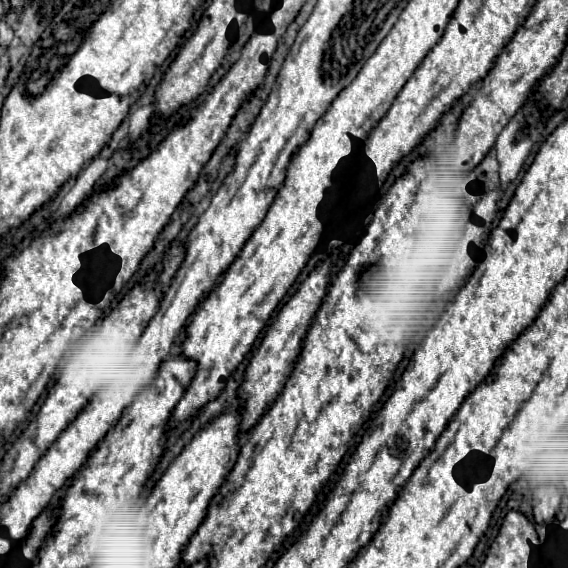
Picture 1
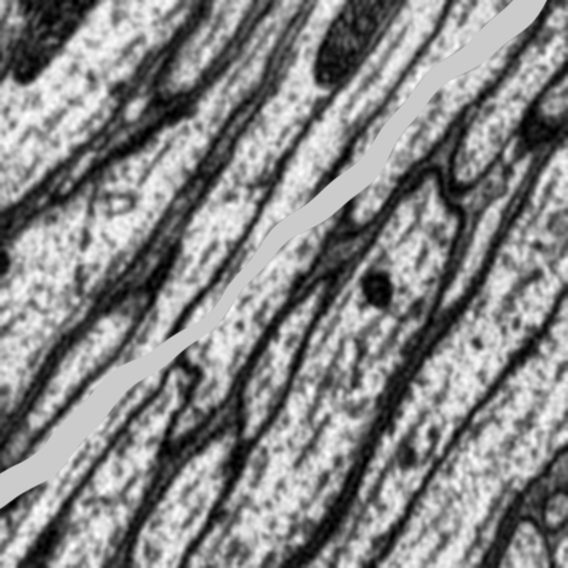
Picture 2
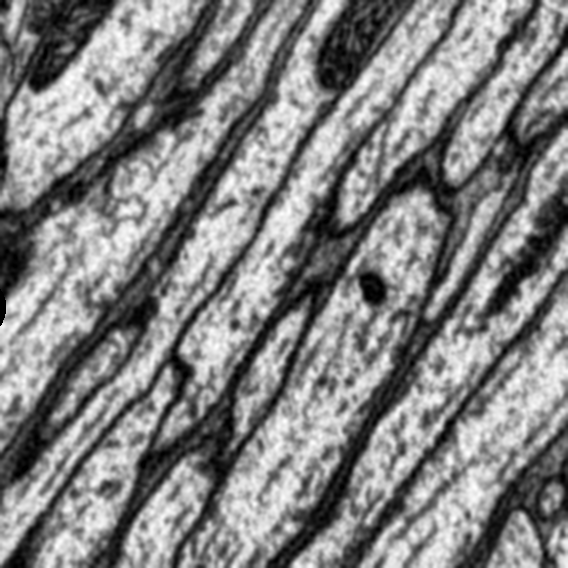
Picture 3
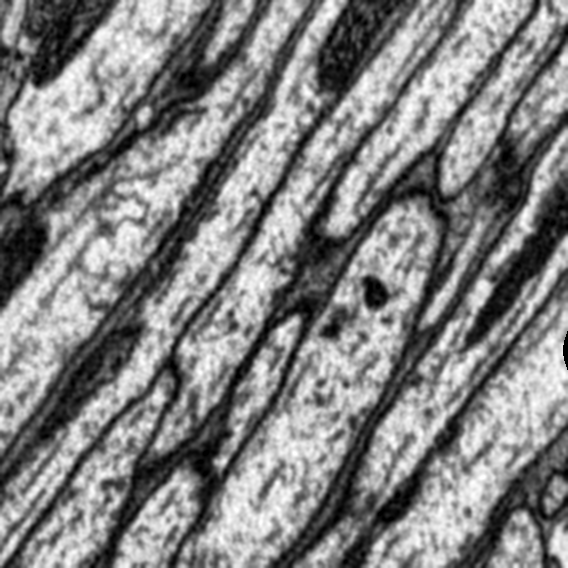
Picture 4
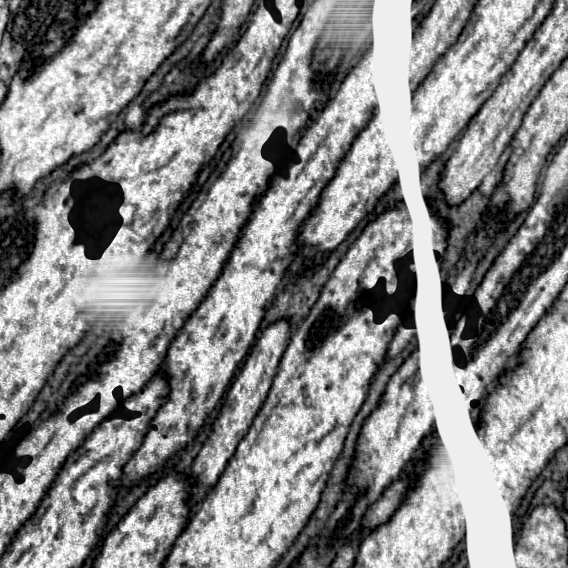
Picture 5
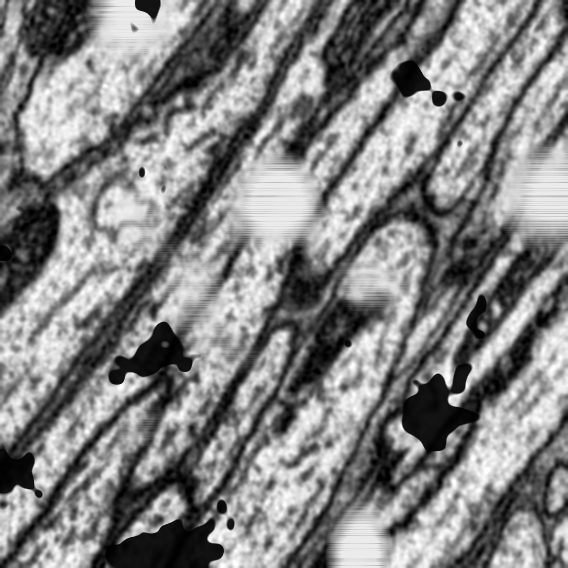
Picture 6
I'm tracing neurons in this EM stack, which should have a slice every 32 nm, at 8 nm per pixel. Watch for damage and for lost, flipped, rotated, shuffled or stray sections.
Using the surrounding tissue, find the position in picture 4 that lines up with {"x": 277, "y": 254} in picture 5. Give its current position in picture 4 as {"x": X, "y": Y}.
{"x": 286, "y": 253}

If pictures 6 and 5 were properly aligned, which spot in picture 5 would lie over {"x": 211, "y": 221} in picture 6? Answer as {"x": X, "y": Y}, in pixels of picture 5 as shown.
{"x": 200, "y": 222}

